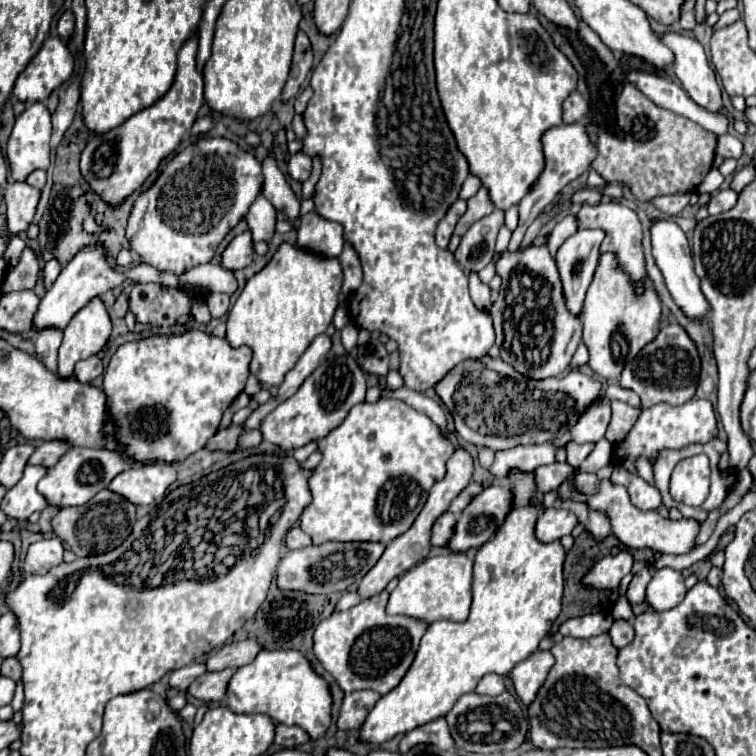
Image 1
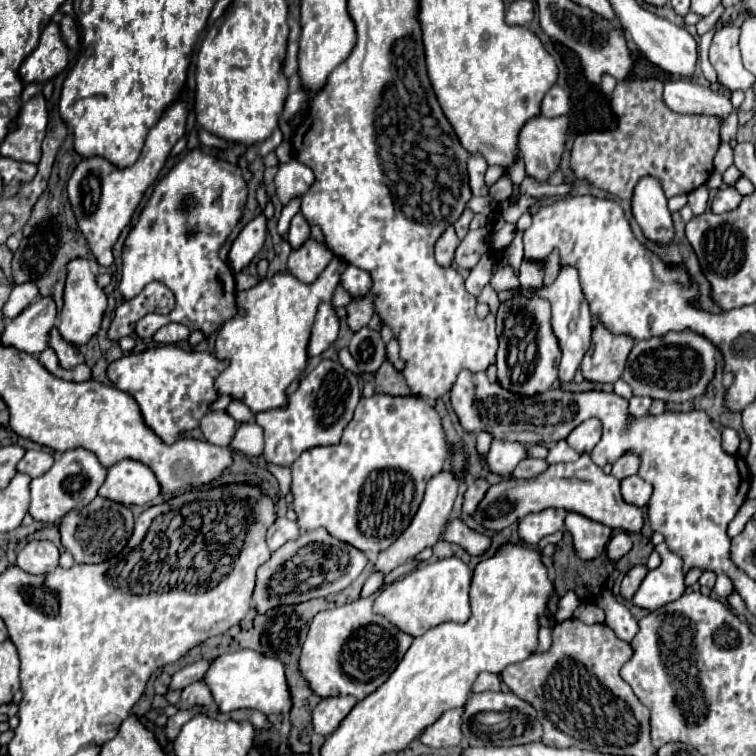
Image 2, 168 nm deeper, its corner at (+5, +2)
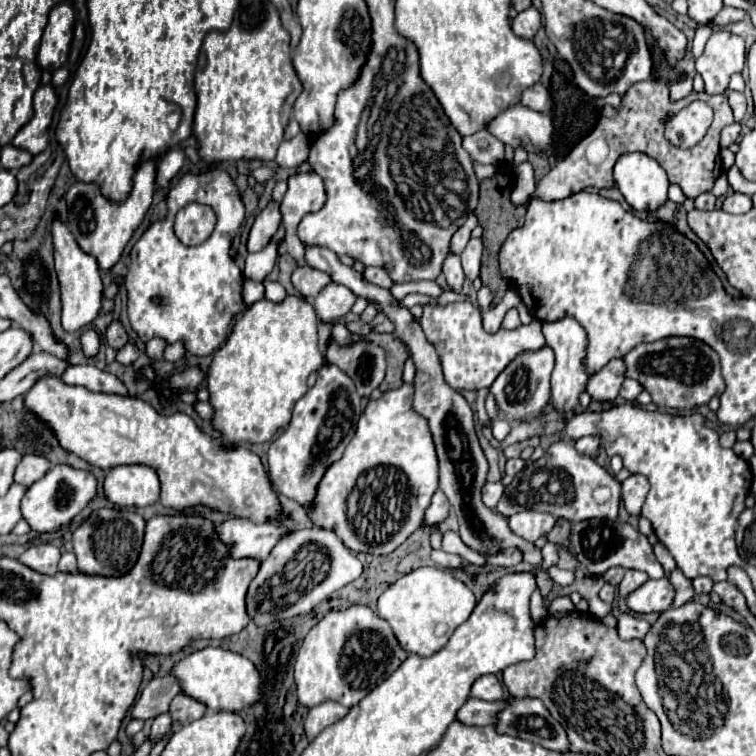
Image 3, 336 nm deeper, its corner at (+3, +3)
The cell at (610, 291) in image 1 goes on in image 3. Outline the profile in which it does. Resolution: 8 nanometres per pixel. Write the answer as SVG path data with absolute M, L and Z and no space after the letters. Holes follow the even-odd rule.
M611 359L601 371L593 373L587 381L587 393L595 401L613 401L625 379L623 359Z

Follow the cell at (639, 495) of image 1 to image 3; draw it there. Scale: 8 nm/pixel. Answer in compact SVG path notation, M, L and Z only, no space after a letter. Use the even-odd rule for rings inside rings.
M643 475L627 477L623 481L623 505L625 505L625 509L633 515L639 515L647 493L649 493L647 477L643 477Z

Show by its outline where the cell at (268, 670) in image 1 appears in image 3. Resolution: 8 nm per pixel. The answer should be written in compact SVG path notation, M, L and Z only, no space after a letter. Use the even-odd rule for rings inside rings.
M205 647L181 659L171 671L179 683L181 691L193 699L199 699L213 711L241 711L259 703L263 697L263 679L255 669L255 663L241 653L233 653L221 647Z

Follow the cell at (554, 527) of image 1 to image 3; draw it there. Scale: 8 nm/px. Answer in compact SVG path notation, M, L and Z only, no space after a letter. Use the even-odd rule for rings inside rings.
M521 511L509 517L511 531L527 541L537 541L541 535L547 535L555 523L557 519L553 515L539 511Z

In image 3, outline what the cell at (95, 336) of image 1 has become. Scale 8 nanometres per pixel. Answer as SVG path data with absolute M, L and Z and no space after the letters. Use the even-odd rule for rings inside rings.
M55 221L53 243L55 243L55 271L59 275L61 301L63 301L61 323L65 331L79 331L101 313L101 301L103 301L101 271L97 261L77 245L75 237L69 233L67 225L63 225L61 221Z

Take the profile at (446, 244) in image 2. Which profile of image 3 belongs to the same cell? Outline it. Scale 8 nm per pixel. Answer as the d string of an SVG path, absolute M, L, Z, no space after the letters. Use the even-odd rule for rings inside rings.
M449 253L447 257L445 257L445 261L443 261L443 273L445 273L445 277L447 277L447 283L449 283L449 287L453 289L453 291L461 291L461 285L463 285L463 279L465 279L465 275L463 275L463 269L461 269L461 259L459 259L459 255L457 253Z

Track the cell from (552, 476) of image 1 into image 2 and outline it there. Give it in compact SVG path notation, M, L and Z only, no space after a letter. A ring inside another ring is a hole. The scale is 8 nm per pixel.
M525 458L521 460L521 464L517 464L517 468L513 470L515 478L525 478L531 480L535 476L539 476L541 472L547 470L547 462L545 460L535 460L535 458Z

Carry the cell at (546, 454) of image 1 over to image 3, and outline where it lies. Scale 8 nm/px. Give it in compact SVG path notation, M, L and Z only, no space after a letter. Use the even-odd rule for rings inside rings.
M497 419L493 423L493 437L497 441L503 441L509 435L509 431L511 431L511 427L509 427L509 421L507 419Z

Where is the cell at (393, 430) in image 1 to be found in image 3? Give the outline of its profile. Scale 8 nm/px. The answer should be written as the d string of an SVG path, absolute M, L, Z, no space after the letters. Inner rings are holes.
M403 385L399 389L385 391L379 399L371 399L359 417L357 431L347 445L343 457L327 467L325 475L317 485L315 499L307 509L309 519L315 527L333 529L339 539L355 553L385 555L397 549L413 531L423 523L423 511L437 491L439 467L435 443L427 419L413 411L413 387Z

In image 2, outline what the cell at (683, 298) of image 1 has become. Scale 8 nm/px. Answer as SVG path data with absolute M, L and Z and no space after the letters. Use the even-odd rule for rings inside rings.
M643 176L631 198L631 210L649 240L667 244L673 240L671 212L667 210L667 198L663 194L661 182L653 176Z

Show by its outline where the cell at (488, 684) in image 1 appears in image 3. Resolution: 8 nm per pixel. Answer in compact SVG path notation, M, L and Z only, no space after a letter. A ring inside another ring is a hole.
M483 675L473 683L471 697L483 699L483 701L501 701L505 693L503 693L503 685L495 675Z

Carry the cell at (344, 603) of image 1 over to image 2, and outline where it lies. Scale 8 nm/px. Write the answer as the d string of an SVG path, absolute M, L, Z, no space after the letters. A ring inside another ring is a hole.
M375 572L375 574L365 582L361 596L363 596L363 598L365 598L365 596L371 596L371 594L383 584L383 580L385 580L385 574L383 574L383 572Z

